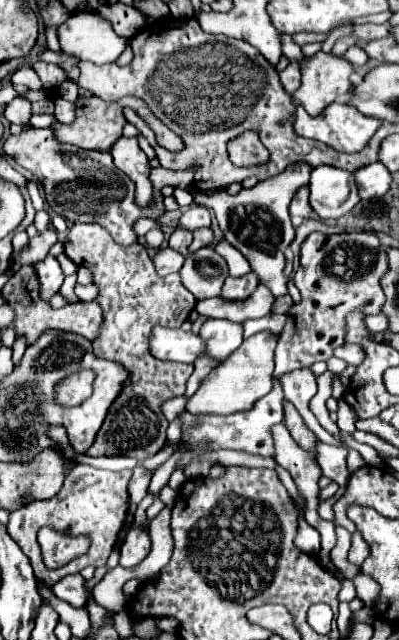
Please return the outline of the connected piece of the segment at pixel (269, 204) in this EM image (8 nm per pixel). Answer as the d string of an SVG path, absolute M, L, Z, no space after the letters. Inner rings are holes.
M292 164L290 168L286 168L286 172L280 172L270 180L262 180L254 188L248 190L242 188L236 196L228 194L226 190L202 192L198 188L192 188L194 202L200 206L208 206L214 212L224 238L246 256L252 270L258 274L260 282L272 290L274 298L288 294L286 288L288 278L284 276L284 254L282 254L284 248L294 240L294 228L290 224L288 204L294 192L300 186L308 184L310 172L312 168L308 164Z

